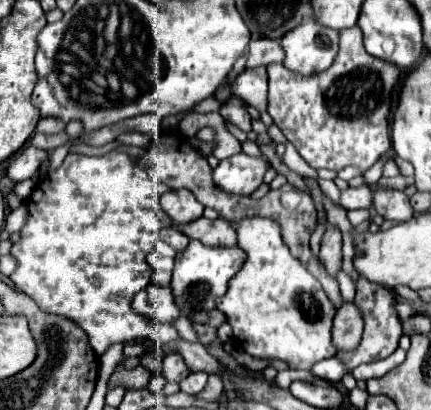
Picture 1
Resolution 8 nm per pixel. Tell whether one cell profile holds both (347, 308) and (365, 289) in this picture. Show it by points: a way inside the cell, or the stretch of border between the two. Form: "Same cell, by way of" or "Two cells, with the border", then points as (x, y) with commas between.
Two cells, with the border (337, 351), (353, 350), (356, 346), (359, 346), (363, 334), (364, 321), (362, 313), (354, 301)

